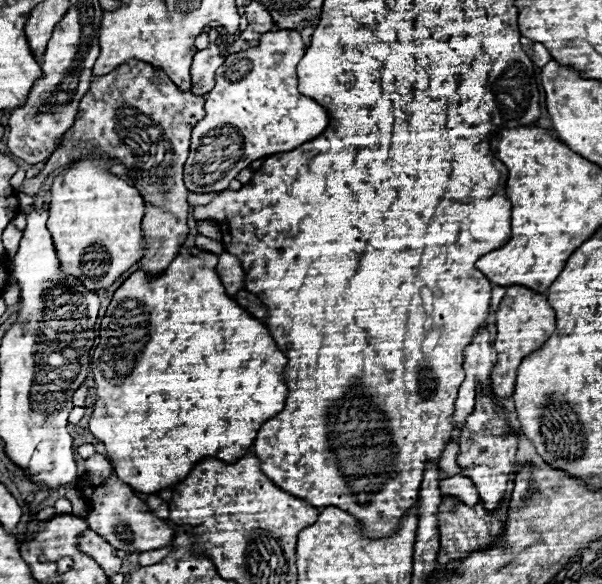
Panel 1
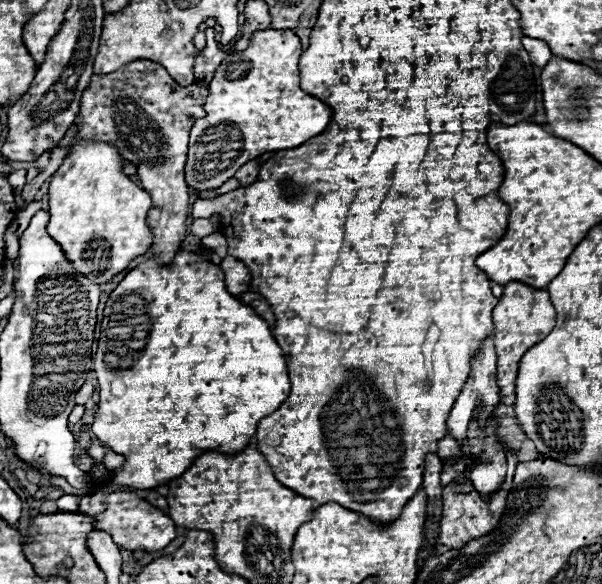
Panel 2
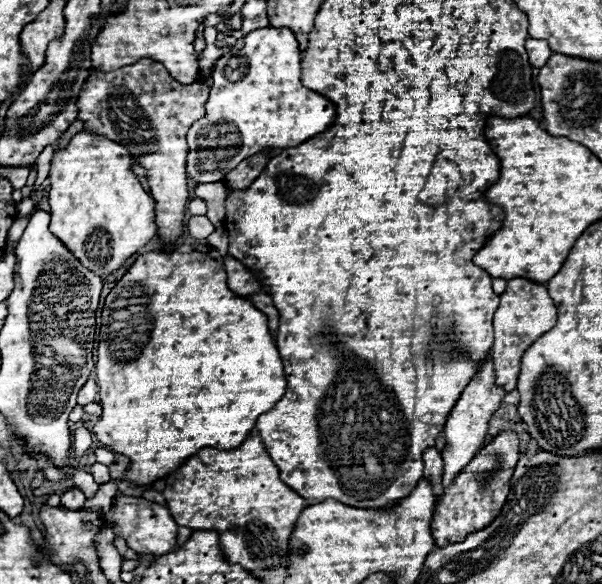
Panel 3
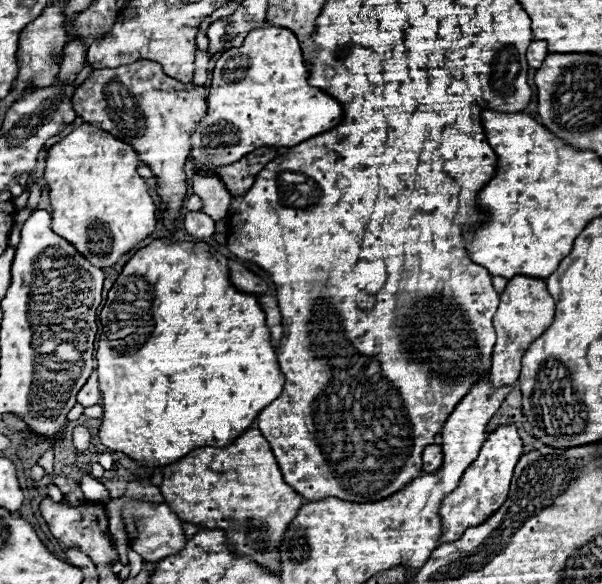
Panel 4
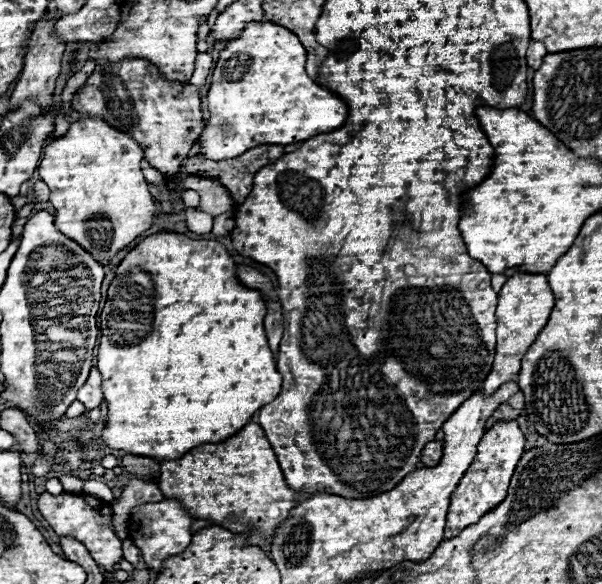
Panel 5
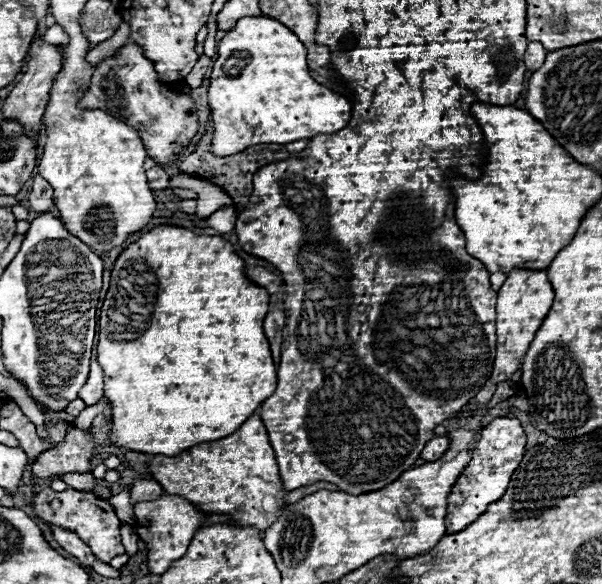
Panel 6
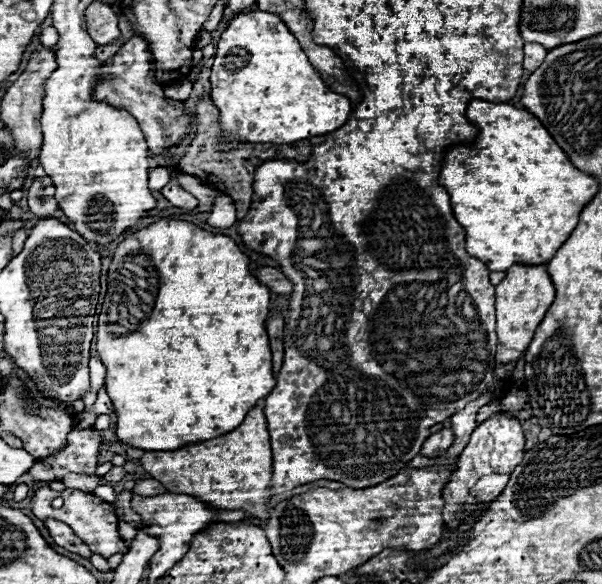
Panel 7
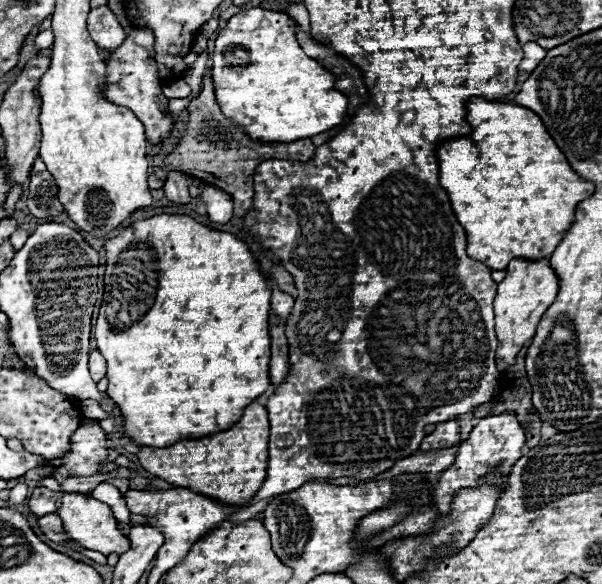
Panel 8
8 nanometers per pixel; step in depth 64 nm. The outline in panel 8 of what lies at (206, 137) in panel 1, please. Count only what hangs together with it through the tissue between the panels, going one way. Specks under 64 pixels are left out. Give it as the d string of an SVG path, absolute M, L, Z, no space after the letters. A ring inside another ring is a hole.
M242 6L236 16L232 16L226 28L220 30L216 38L216 48L212 54L212 80L216 90L216 100L226 118L232 118L234 124L244 126L250 138L254 140L272 140L272 142L296 142L300 138L312 138L320 132L332 130L344 118L342 114L348 108L348 98L334 90L336 76L328 72L318 60L312 60L304 54L296 40L296 24L284 12L264 10ZM234 48L246 50L248 58L236 58Z

